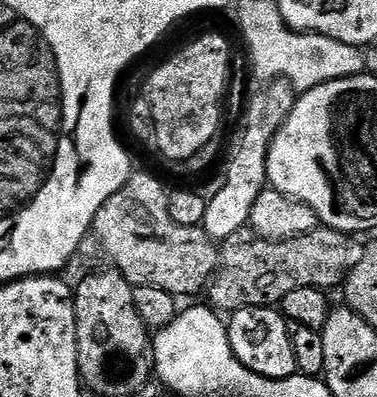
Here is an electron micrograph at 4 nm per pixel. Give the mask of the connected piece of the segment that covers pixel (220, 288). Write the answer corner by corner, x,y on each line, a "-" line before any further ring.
326,226
288,240
250,239
244,244
228,243
219,253
219,266
209,281
209,304
220,313
230,314
242,308
275,308
282,305
285,294
305,286
338,289
357,259
352,237

